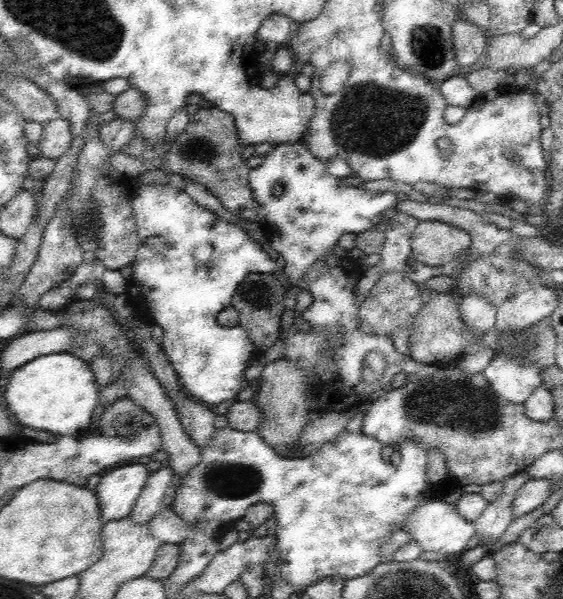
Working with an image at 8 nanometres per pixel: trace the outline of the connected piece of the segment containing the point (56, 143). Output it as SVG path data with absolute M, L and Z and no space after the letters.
M58 117L43 124L41 136L36 145L41 150L41 156L58 161L70 148L73 139L70 121Z

